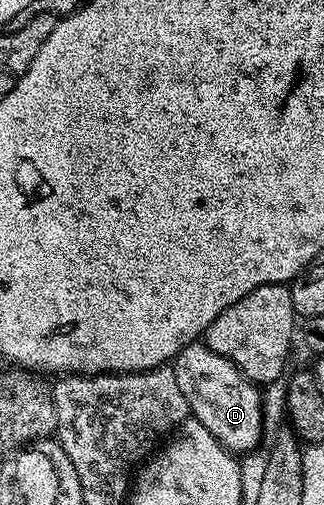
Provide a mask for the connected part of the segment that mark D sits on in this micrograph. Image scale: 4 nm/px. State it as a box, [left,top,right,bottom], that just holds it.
[172,342,263,454]

